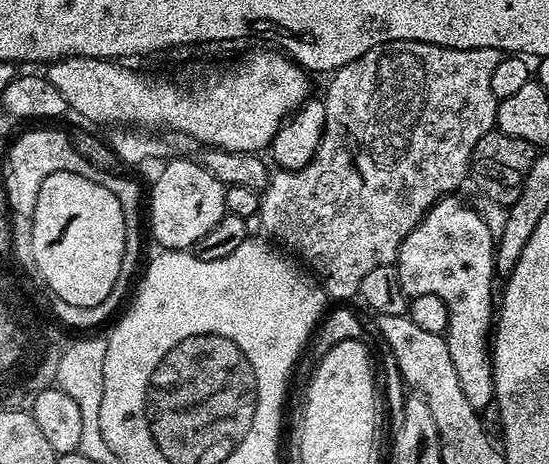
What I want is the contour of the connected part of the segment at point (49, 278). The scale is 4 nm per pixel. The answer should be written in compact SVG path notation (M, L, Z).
M54 172L46 176L42 188L38 188L38 204L34 204L32 222L34 261L42 280L67 304L81 308L102 304L102 300L110 296L110 288L114 288L122 268L126 224L118 196L114 196L110 188L102 188L102 184L94 184L94 180L86 176L78 176L78 172Z

